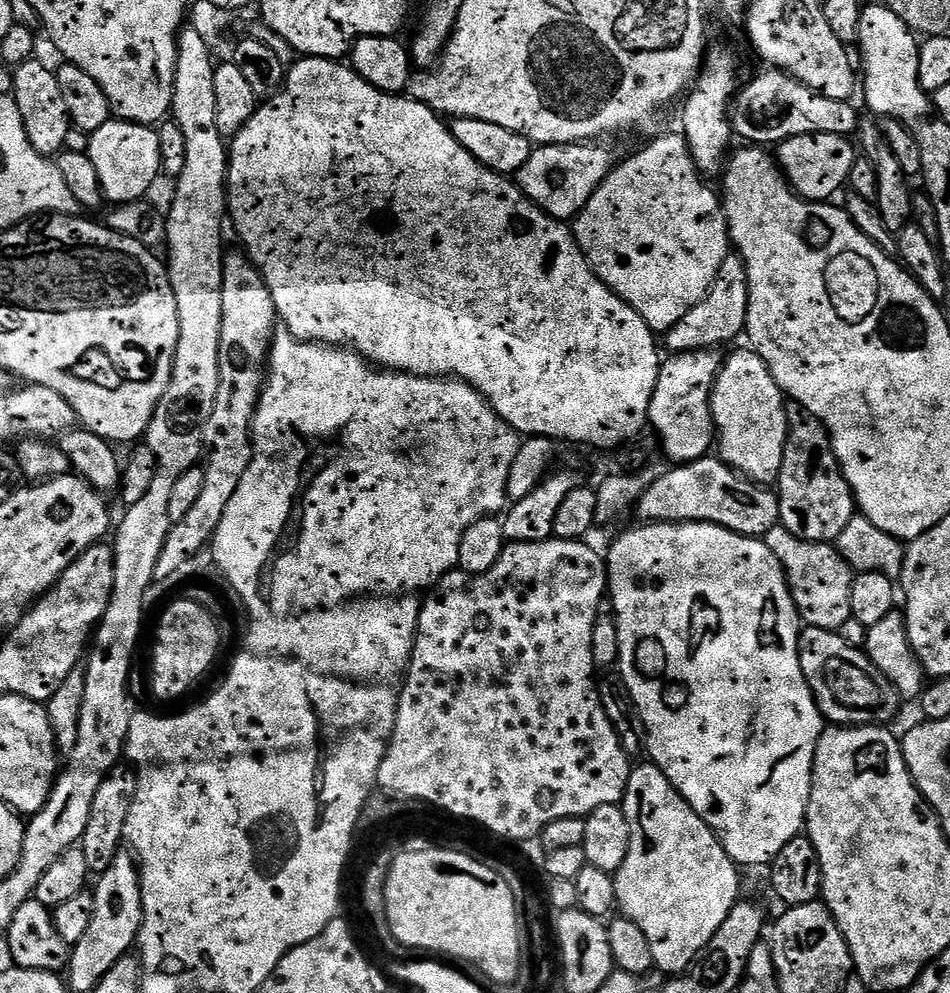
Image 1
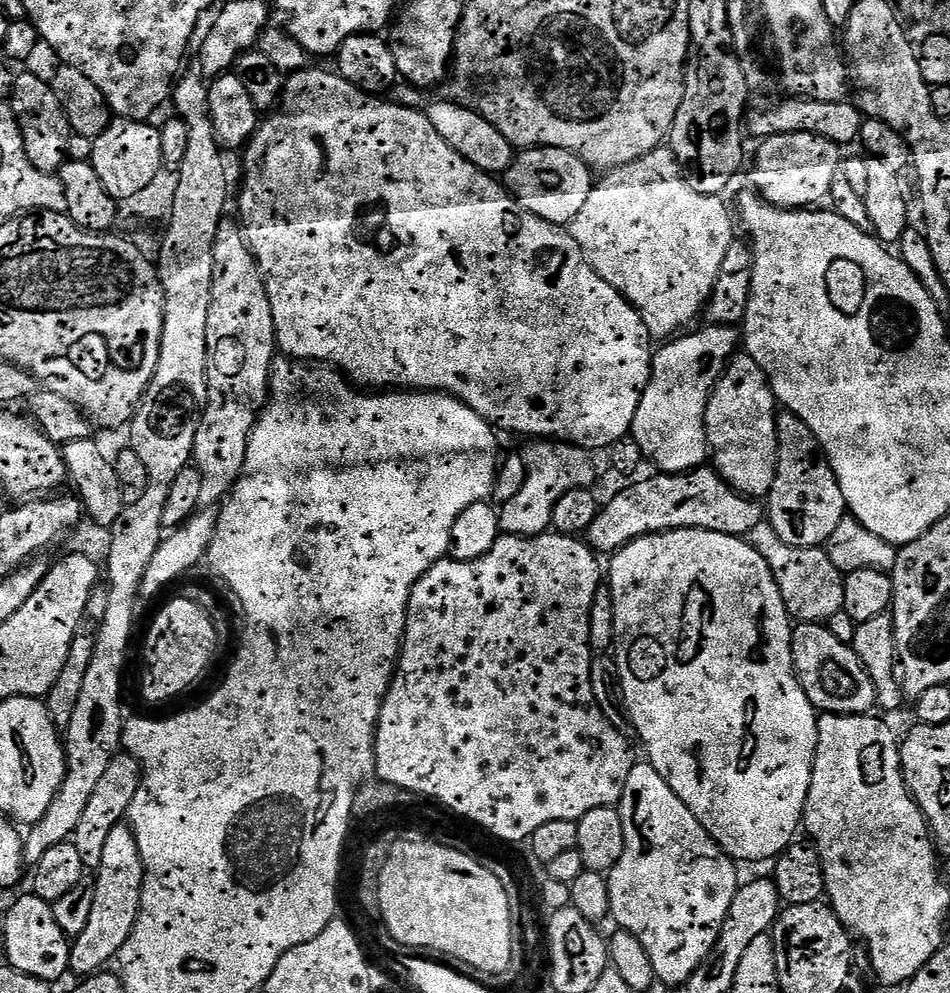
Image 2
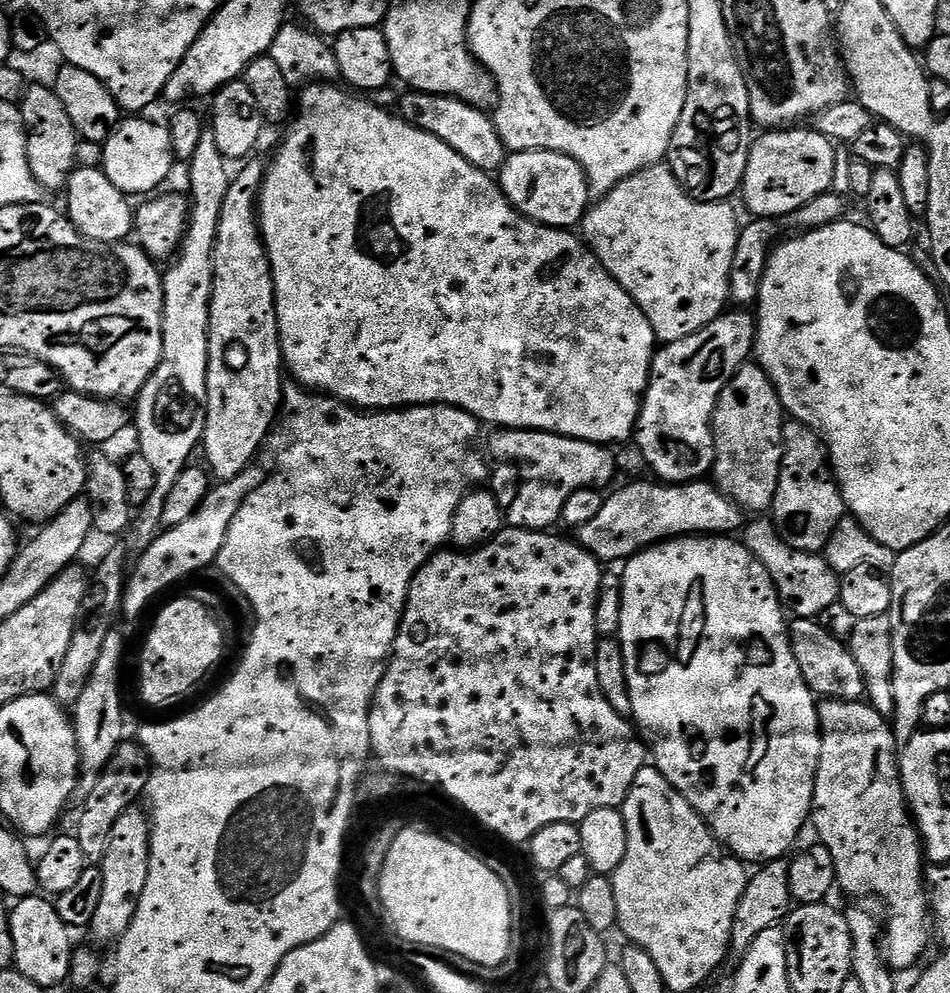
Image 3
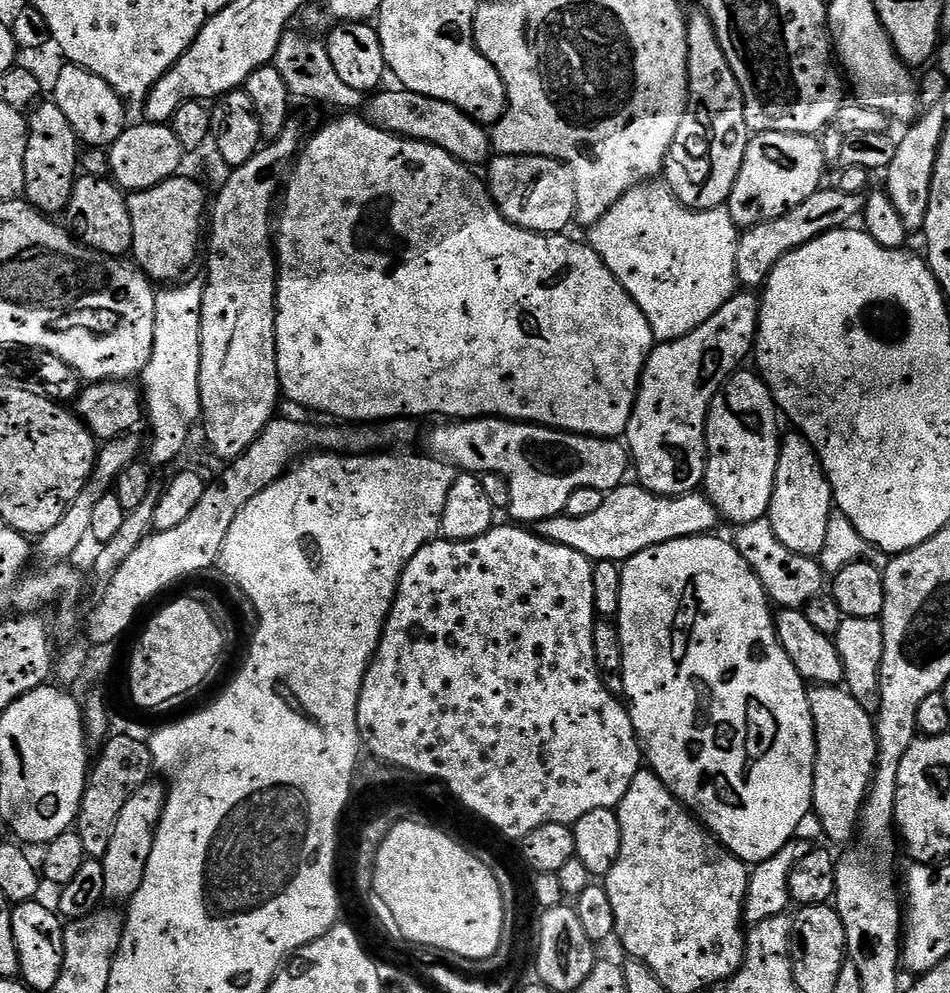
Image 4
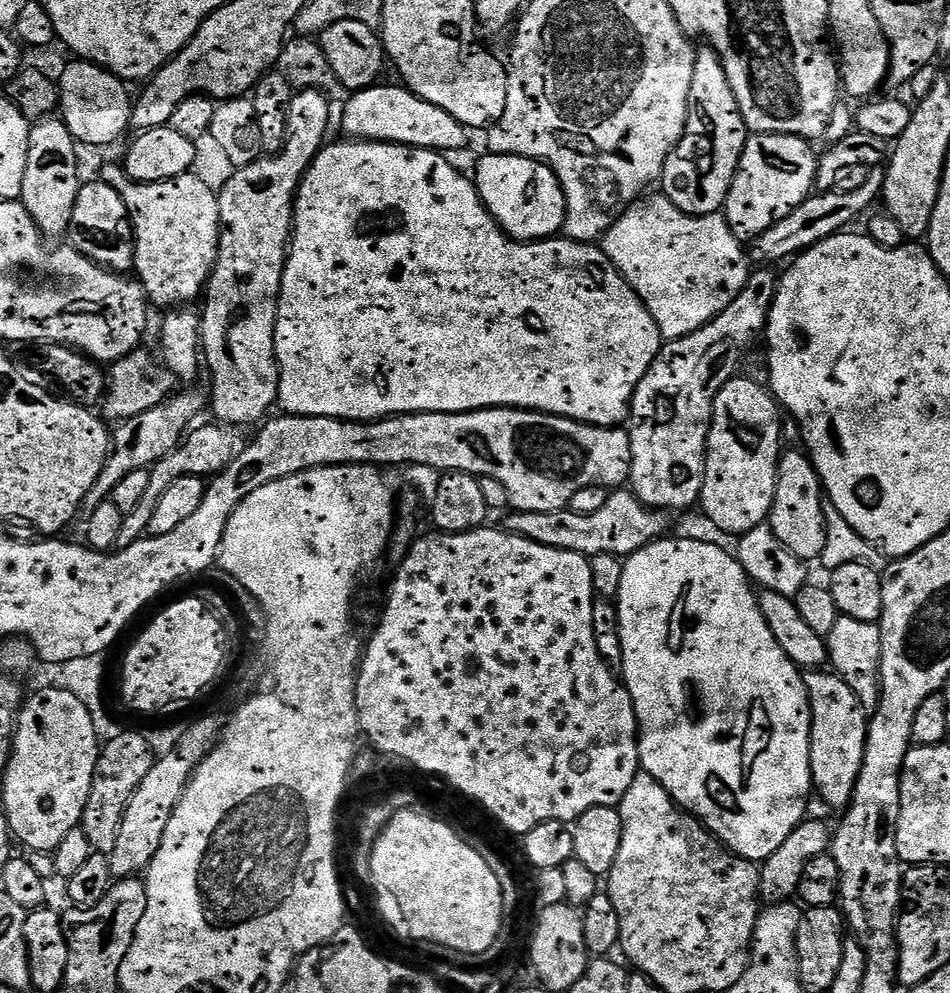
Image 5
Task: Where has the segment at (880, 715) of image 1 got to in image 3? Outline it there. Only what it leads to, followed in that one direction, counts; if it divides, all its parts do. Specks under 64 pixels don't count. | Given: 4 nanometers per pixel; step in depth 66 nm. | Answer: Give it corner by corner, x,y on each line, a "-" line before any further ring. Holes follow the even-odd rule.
815,619
791,621
788,638
792,642
792,653
798,662
798,670
802,670
802,678
806,686
817,696
825,700
859,701
865,695
864,679
854,662
854,654
847,643
834,638

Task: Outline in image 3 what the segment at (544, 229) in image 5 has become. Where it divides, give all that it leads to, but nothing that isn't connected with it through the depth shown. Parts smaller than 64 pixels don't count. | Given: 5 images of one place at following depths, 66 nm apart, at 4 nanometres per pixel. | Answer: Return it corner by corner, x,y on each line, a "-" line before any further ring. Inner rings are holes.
513,152
498,173
500,189
504,191
504,197
510,201
524,216
537,220
539,224
545,224
547,228
562,228
572,230
583,221
584,213
590,207
588,194
588,176
582,170
574,158
570,158
561,152

